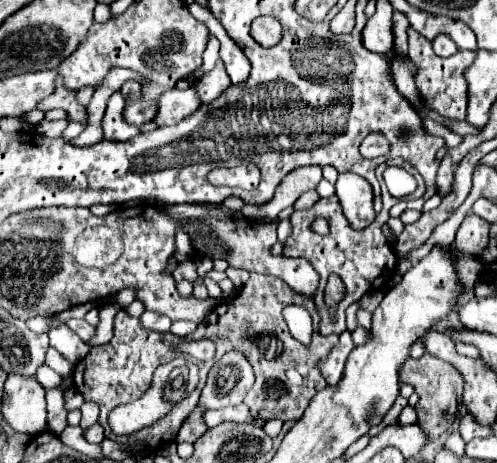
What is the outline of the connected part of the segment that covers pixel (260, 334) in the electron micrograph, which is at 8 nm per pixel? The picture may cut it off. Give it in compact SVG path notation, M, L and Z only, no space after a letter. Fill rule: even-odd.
M250 274L248 282L240 288L238 296L234 296L230 302L220 302L206 320L191 334L191 340L198 340L208 336L216 342L216 356L214 362L236 348L236 312L246 312L246 328L248 336L238 340L240 352L244 352L246 360L250 360L256 382L250 388L250 392L244 398L244 404L250 408L252 420L300 420L304 410L308 408L312 396L320 392L320 388L326 388L326 380L318 368L318 363L328 356L328 352L336 346L340 334L320 336L318 326L314 328L312 342L308 346L300 344L294 336L290 336L288 326L282 318L282 308L286 304L300 304L304 306L312 318L318 318L312 296L304 296L294 292L286 282L278 280L276 276L266 274Z

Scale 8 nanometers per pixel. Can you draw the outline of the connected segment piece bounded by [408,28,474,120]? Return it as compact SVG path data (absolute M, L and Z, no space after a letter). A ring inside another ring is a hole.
M408 28L408 42L410 42L410 60L418 66L416 86L420 88L420 94L424 96L424 102L428 104L428 108L440 112L442 116L448 116L449 119L465 120L466 106L468 106L468 82L464 80L464 70L474 62L474 52L458 50L450 58L440 58L434 54L432 44L412 28Z

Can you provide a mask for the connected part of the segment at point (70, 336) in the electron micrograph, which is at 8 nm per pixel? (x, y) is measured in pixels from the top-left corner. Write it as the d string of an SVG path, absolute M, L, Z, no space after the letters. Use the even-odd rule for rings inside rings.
M62 324L60 328L52 328L48 332L48 336L50 336L50 346L56 348L72 364L80 362L88 354L88 350L90 350L84 344L84 340L80 340L72 330L66 328L66 324Z

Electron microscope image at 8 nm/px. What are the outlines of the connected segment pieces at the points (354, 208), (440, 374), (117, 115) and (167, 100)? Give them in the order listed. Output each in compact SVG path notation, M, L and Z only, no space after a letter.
M338 174L336 196L350 226L362 228L376 218L372 204L372 186L358 174Z
M424 354L418 360L406 360L404 362L404 368L400 368L400 380L414 386L416 394L420 396L420 400L418 400L418 404L414 408L416 414L418 414L416 424L426 434L428 442L440 438L444 432L448 432L452 428L454 420L460 418L464 378L460 376L460 372L452 364L448 364L448 362L440 360L440 358L434 358L430 354Z
M114 92L108 100L108 108L106 108L106 114L104 114L104 120L102 120L106 140L124 142L124 140L134 138L140 132L138 128L124 122L122 108L124 108L124 98L122 98L120 92Z
M192 84L188 90L168 90L158 100L158 114L154 122L158 126L172 126L184 120L186 116L192 116L196 108L200 108L200 96L196 92L196 86Z

